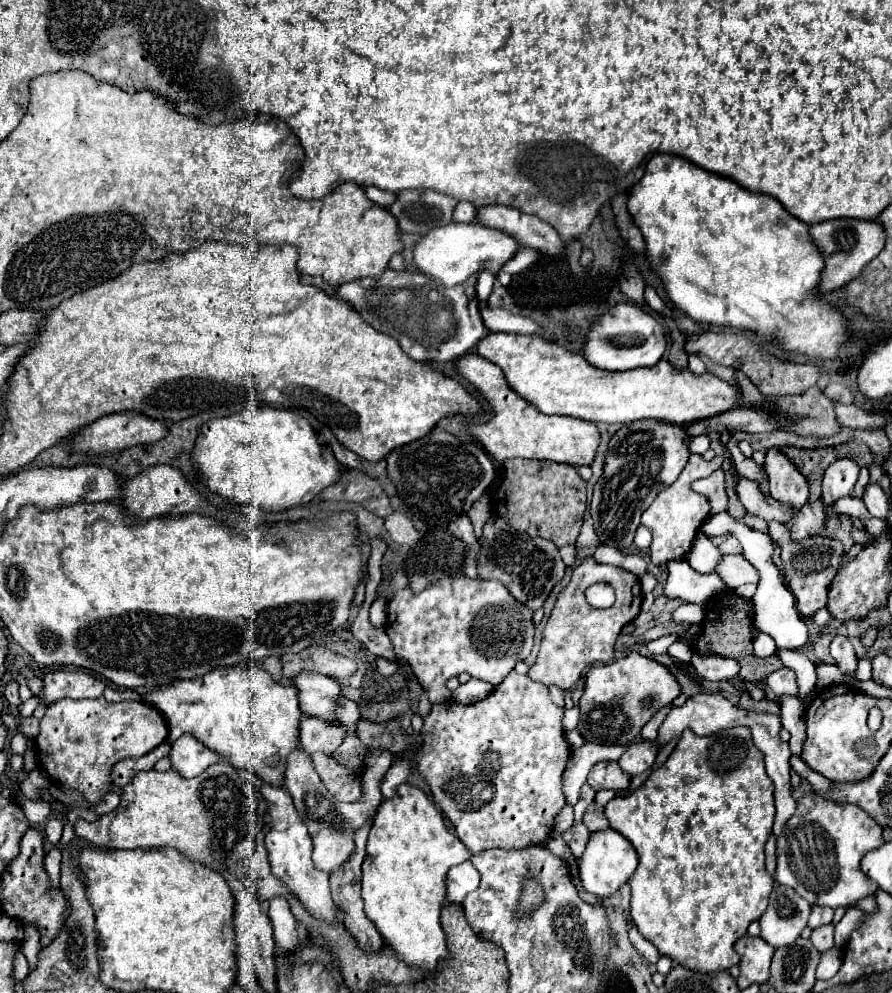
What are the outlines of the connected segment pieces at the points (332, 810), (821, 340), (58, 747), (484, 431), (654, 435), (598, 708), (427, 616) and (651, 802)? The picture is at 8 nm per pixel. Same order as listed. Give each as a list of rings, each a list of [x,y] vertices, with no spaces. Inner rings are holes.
[[[296,747],[296,751],[292,751],[286,759],[286,771],[284,771],[284,785],[290,791],[294,805],[300,813],[300,817],[304,819],[304,823],[308,825],[308,831],[314,839],[314,865],[318,869],[326,869],[332,871],[336,869],[336,865],[342,865],[350,853],[354,851],[354,831],[358,827],[362,827],[366,823],[368,817],[374,817],[376,807],[382,803],[382,793],[380,793],[380,781],[384,777],[384,771],[388,771],[392,765],[392,753],[390,751],[382,751],[382,749],[374,749],[366,755],[366,771],[364,771],[364,797],[356,803],[342,803],[338,799],[334,799],[328,789],[324,789],[324,783],[320,781],[316,769],[314,769],[314,761],[312,755],[304,751],[304,747]]]
[[[660,153],[648,161],[644,177],[630,189],[628,213],[644,235],[646,259],[662,277],[666,293],[694,321],[750,329],[758,335],[774,333],[786,349],[808,355],[812,361],[832,359],[848,343],[846,319],[814,293],[824,257],[810,241],[808,225],[790,215],[772,195],[748,191],[684,157]]]
[[[62,699],[48,707],[40,719],[40,731],[34,737],[38,767],[62,787],[82,793],[82,797],[98,805],[106,793],[112,791],[112,767],[124,759],[138,759],[158,747],[168,737],[164,717],[144,701],[110,703],[98,699]]]
[[[466,355],[458,361],[458,371],[466,377],[474,387],[484,395],[484,399],[492,405],[494,419],[488,423],[472,425],[470,433],[482,443],[488,455],[502,463],[510,457],[532,457],[540,461],[554,461],[554,463],[568,463],[568,465],[590,465],[596,457],[596,449],[600,445],[600,431],[594,423],[564,417],[564,415],[544,415],[534,405],[528,405],[522,397],[516,397],[508,383],[504,381],[504,373],[498,365],[484,361],[480,355]]]
[[[632,421],[618,429],[610,439],[604,475],[596,483],[594,501],[590,503],[594,529],[602,543],[618,549],[628,549],[632,545],[642,513],[684,469],[690,455],[688,441],[690,437],[684,433],[682,425],[668,425],[664,421]]]
[[[632,651],[610,665],[592,667],[588,671],[584,695],[578,703],[578,731],[588,743],[628,745],[640,739],[642,727],[654,717],[654,713],[670,705],[680,693],[680,683],[668,671],[668,667],[664,667],[656,659]]]
[[[454,575],[444,577],[432,585],[428,585],[420,593],[412,593],[412,589],[406,585],[404,589],[396,591],[388,601],[388,621],[386,631],[392,641],[394,653],[412,665],[420,685],[426,689],[430,703],[444,703],[446,701],[446,681],[450,677],[456,677],[460,673],[470,673],[476,679],[488,681],[498,685],[504,681],[504,677],[514,669],[518,661],[524,661],[534,645],[534,621],[532,611],[520,601],[516,601],[502,581],[482,581],[482,579],[470,579],[466,575]],[[472,643],[482,643],[484,651]]]
[[[746,727],[722,729],[722,731],[712,733],[708,737],[700,737],[700,735],[692,733],[690,729],[686,729],[682,733],[676,749],[666,759],[666,763],[662,767],[654,769],[642,787],[638,787],[630,795],[616,797],[606,805],[606,817],[610,821],[610,827],[620,831],[634,845],[634,849],[638,851],[638,857],[640,857],[638,869],[628,879],[628,885],[632,889],[630,917],[632,917],[634,925],[638,927],[638,931],[656,945],[660,955],[666,955],[666,957],[674,959],[678,965],[684,965],[684,967],[688,967],[692,971],[700,971],[700,973],[728,971],[732,965],[736,965],[740,961],[740,957],[734,953],[734,943],[742,935],[746,935],[748,925],[764,913],[764,909],[768,905],[768,895],[772,893],[772,883],[774,883],[774,879],[770,877],[770,873],[764,867],[764,845],[768,841],[768,835],[772,833],[772,821],[776,815],[772,789],[774,789],[772,779],[768,777],[768,773],[764,769],[764,755],[752,743],[752,735]]]

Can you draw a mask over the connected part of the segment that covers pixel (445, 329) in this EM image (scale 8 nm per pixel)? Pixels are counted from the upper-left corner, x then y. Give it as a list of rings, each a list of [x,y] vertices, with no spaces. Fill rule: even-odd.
[[[388,269],[380,279],[360,277],[356,281],[344,283],[338,289],[336,297],[346,299],[372,327],[396,337],[404,353],[408,353],[416,361],[454,361],[466,355],[480,339],[484,339],[490,333],[480,317],[480,307],[478,307],[480,301],[476,297],[476,277],[470,277],[468,281],[456,287],[444,287],[444,285],[436,285],[432,277],[424,277],[424,273],[412,273],[412,271],[398,273],[394,269]]]

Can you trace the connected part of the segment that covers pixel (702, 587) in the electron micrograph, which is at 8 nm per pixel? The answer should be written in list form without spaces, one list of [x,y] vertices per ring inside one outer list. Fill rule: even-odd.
[[[670,561],[668,563],[668,579],[666,593],[676,599],[684,599],[688,603],[708,603],[710,597],[722,593],[726,583],[720,575],[700,575],[686,561]]]

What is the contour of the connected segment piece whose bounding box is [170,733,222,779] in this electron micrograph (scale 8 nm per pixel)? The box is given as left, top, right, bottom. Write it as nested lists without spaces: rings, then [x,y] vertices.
[[[186,733],[184,737],[172,743],[170,759],[172,759],[172,769],[176,769],[182,777],[190,779],[190,777],[200,775],[206,767],[214,765],[222,757],[218,753],[212,753],[206,745],[200,745],[196,737]]]

